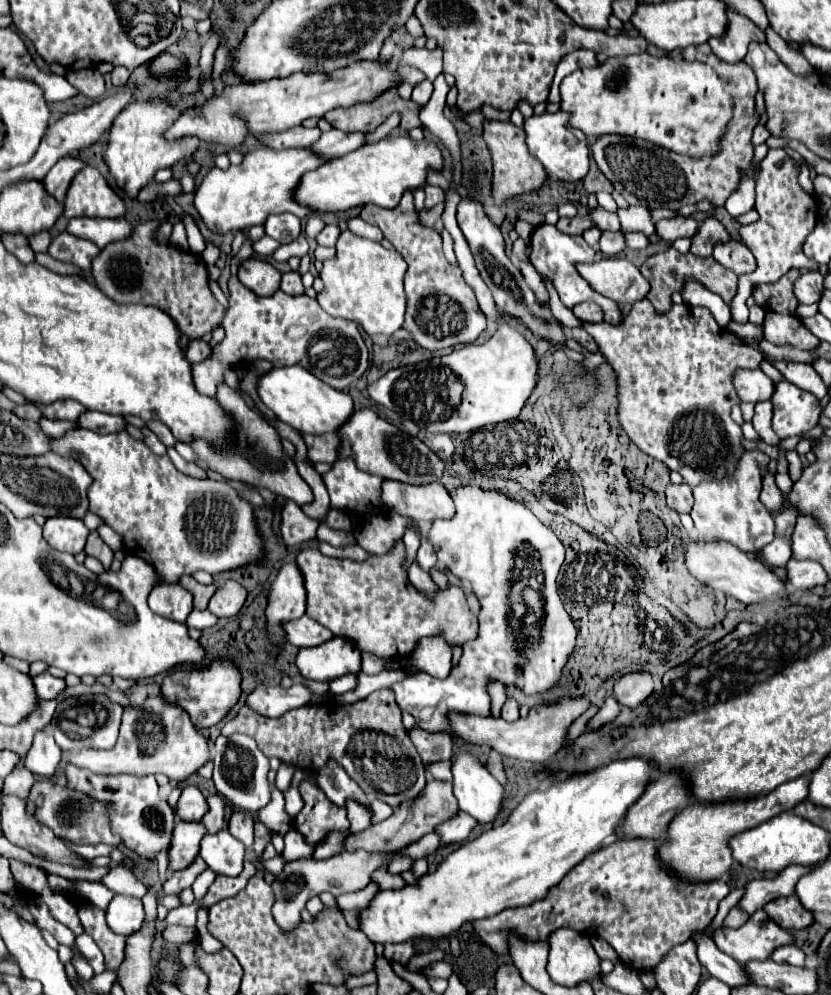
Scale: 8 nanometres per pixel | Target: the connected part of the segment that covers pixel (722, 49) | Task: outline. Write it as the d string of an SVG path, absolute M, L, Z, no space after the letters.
M728 7L728 31L722 37L708 39L712 53L716 53L726 63L738 63L744 59L748 45L754 41L766 41L764 33L734 7Z

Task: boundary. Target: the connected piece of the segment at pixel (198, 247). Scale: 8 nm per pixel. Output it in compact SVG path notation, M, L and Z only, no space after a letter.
M185 214L181 217L181 221L186 227L190 250L195 254L201 255L206 246L194 219L189 214Z

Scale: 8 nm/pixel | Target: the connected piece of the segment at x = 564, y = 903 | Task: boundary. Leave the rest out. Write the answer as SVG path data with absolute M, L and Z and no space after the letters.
M616 839L614 843L602 847L598 853L584 859L576 865L558 887L552 887L548 897L540 903L530 903L528 907L510 907L500 915L480 919L474 923L474 933L496 953L508 953L508 929L524 939L548 939L548 935L560 927L572 925L590 925L590 927L572 927L578 933L600 935L606 939L618 953L620 961L636 971L652 971L662 957L676 945L688 941L696 929L706 929L718 911L718 903L730 893L724 879L714 879L706 883L686 883L674 881L668 867L660 861L660 847L666 839Z

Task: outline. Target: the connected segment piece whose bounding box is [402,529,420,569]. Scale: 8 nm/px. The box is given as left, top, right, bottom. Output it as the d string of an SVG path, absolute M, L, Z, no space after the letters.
M408 529L406 533L404 533L404 537L402 537L402 541L404 541L404 545L406 545L406 569L410 567L410 563L414 561L414 555L416 555L416 551L418 551L418 547L420 547L420 537L418 537L418 533L414 531L414 529Z

